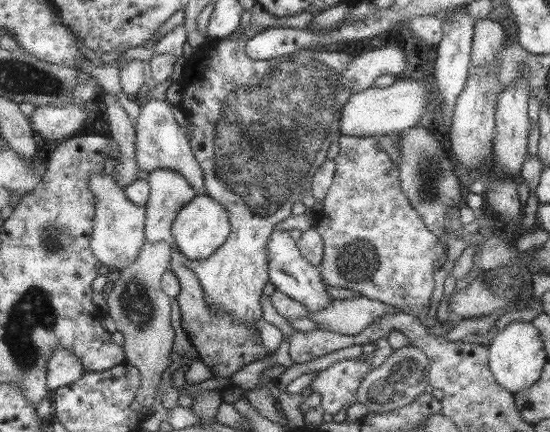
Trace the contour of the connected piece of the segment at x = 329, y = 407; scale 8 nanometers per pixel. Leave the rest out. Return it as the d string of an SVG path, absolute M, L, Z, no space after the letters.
M340 360L319 371L309 393L323 397L324 412L334 415L357 403L358 389L364 382L370 366L364 360Z

